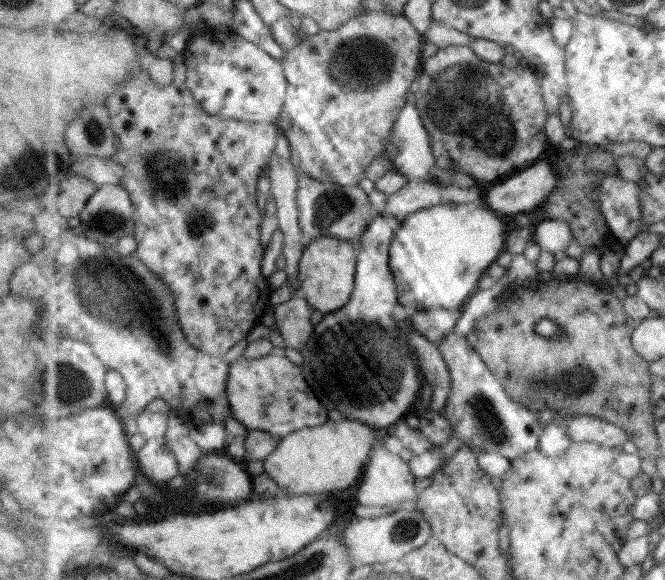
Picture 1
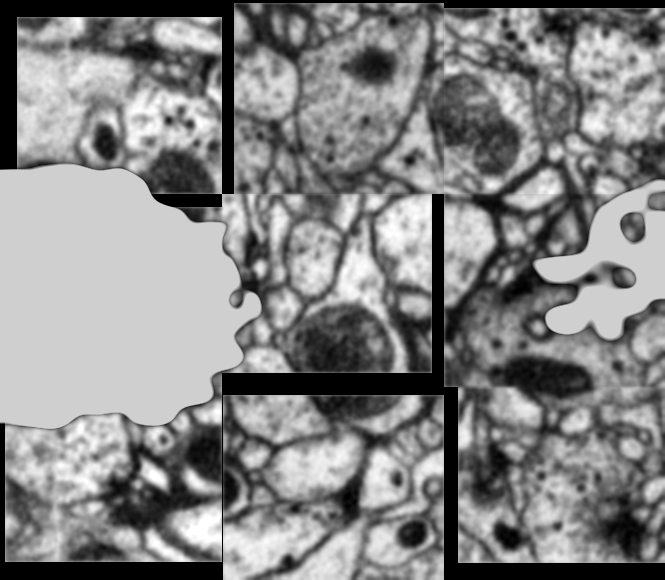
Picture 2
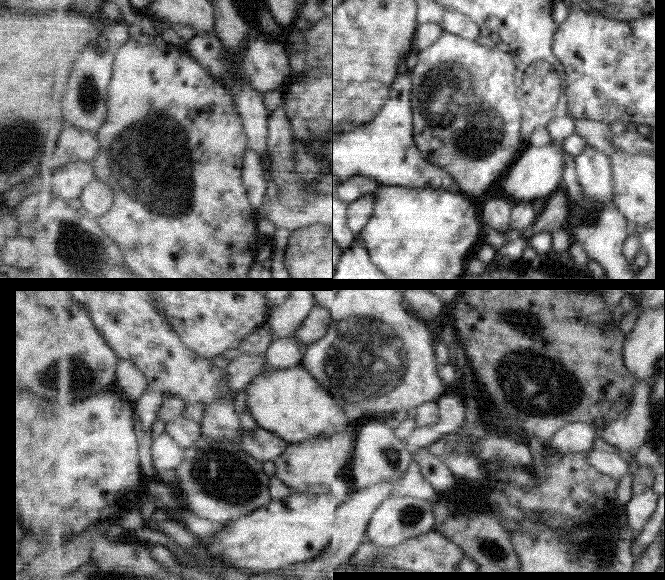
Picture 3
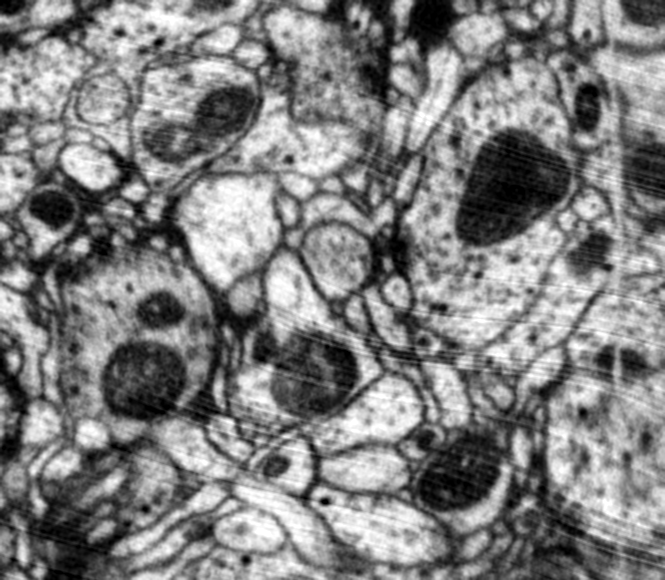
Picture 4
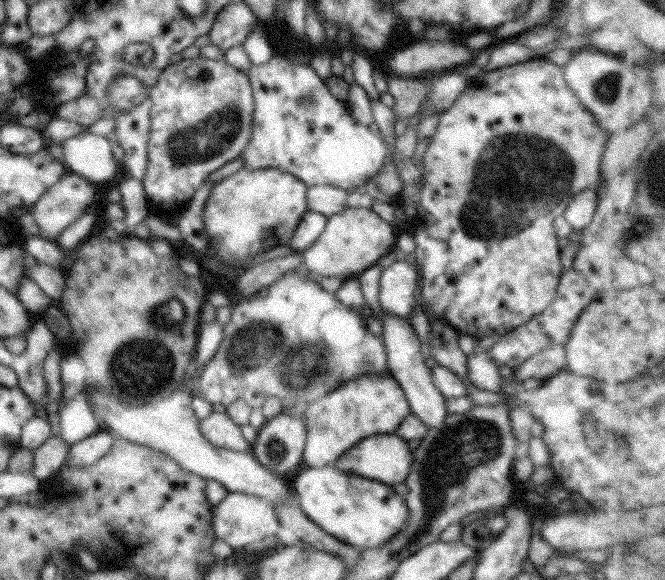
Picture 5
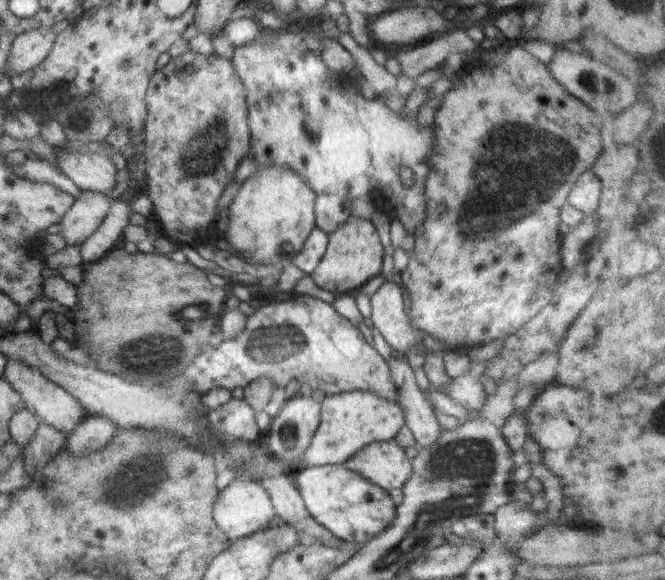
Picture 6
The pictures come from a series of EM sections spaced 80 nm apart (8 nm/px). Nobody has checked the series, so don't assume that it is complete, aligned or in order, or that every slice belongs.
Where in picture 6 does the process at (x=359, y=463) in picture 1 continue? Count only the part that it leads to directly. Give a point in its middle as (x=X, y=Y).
(x=386, y=465)

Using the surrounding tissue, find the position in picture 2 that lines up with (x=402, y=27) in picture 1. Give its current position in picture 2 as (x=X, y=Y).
(x=414, y=30)

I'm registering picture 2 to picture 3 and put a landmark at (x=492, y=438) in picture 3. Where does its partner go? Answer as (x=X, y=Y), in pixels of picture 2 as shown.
(x=505, y=424)

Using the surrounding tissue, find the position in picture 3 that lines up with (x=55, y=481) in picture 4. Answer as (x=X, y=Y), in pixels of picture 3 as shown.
(x=606, y=473)

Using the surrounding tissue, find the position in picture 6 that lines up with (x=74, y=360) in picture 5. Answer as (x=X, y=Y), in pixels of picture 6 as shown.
(x=66, y=351)

